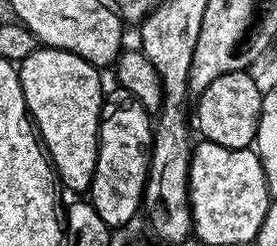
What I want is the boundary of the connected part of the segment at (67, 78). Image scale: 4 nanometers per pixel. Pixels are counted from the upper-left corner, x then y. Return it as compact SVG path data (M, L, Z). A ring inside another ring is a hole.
M37 46L36 50L31 51L25 59L19 60L18 70L20 73L20 84L22 85L22 93L24 100L28 106L29 116L38 132L39 138L42 140L43 146L46 148L47 154L50 156L50 162L54 168L55 174L58 176L59 182L64 183L72 191L87 192L92 185L92 174L96 168L96 141L100 137L100 109L102 106L102 91L100 95L100 75L101 72L92 64L87 63L82 57L75 55L73 51L63 51L57 47Z

